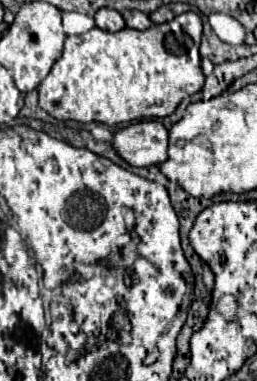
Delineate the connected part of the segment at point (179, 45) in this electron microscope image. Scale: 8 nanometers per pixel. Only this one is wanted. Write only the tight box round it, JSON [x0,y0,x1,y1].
[38,22,204,126]

